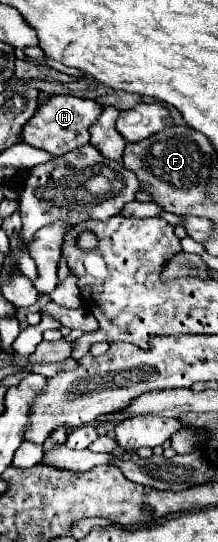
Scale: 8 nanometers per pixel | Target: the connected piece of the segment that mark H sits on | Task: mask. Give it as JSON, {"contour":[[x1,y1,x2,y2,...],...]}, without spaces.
{"contour":[[52,95,46,103,38,107,34,117,24,125,22,131,22,143,28,143,36,149,42,149,54,157,64,155,72,149,78,149,90,141,88,127,96,121,96,117,102,113,100,105,92,99,80,99,74,95]]}

